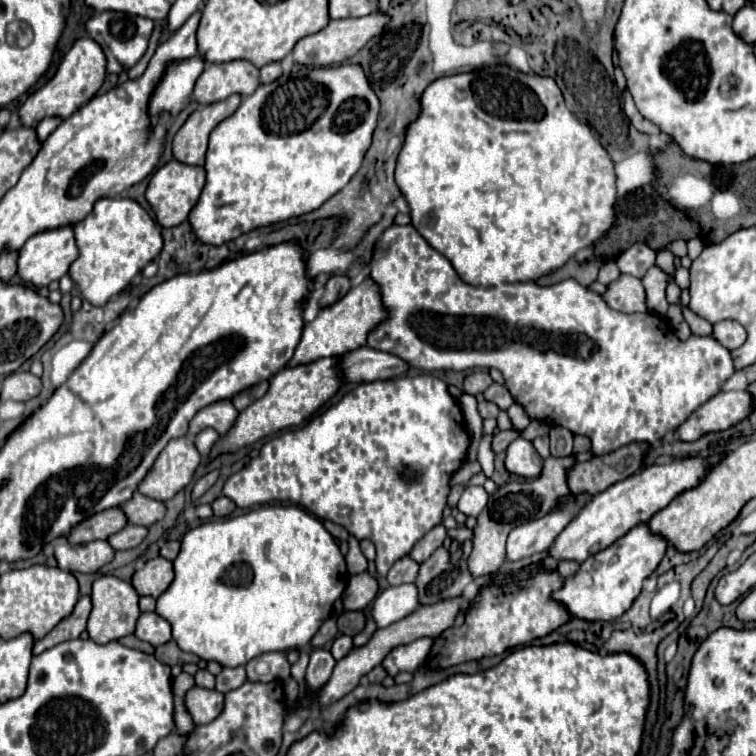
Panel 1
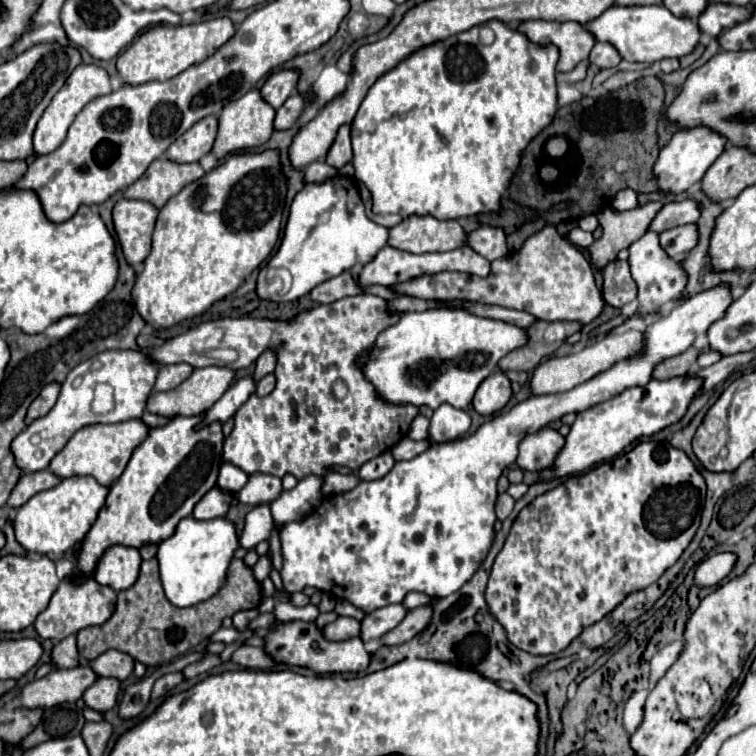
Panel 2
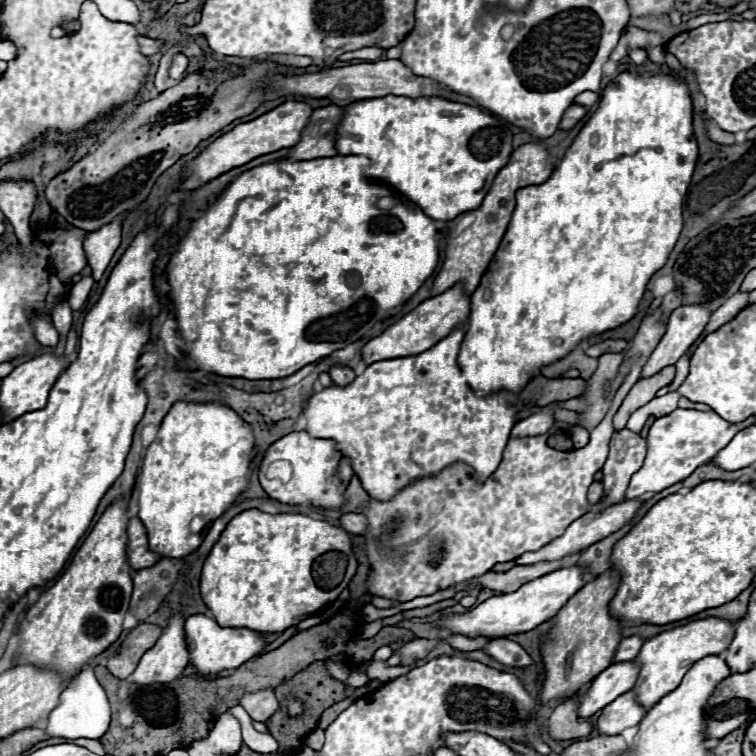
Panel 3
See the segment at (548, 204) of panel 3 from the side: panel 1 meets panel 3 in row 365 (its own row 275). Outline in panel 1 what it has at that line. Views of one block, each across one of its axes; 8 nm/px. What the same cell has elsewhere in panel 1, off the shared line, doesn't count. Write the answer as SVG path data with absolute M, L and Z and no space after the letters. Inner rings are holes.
M490 66L490 68L482 68L480 72L468 72L468 74L456 74L456 76L444 76L444 78L438 78L434 80L422 94L422 114L418 116L418 120L414 120L408 130L406 130L406 142L398 154L398 164L396 164L396 184L400 188L400 192L404 194L404 198L408 200L410 204L410 210L412 210L412 224L414 228L428 240L428 244L432 248L436 248L440 254L444 254L450 262L454 262L454 268L458 272L458 276L466 282L466 284L472 284L472 286L496 286L496 284L502 284L502 282L524 282L524 280L538 280L542 276L548 276L552 274L554 270L562 268L578 250L582 248L588 248L592 244L596 244L616 222L616 214L614 214L614 204L616 204L616 174L614 174L614 162L610 160L608 152L602 148L602 144L592 136L590 128L580 124L576 120L576 116L572 116L572 112L568 112L566 104L564 104L564 98L562 98L562 92L560 88L556 86L556 82L552 78L542 78L542 76L534 76L534 74L522 74L522 72L516 72L508 66Z

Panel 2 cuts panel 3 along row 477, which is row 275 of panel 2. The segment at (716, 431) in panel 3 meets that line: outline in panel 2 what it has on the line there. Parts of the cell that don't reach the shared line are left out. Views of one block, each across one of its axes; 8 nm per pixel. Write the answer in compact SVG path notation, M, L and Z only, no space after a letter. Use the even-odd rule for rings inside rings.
M648 230L640 240L636 240L630 246L628 262L630 262L632 278L638 284L638 310L636 310L636 316L642 316L642 318L654 316L654 318L658 318L658 316L662 316L664 304L682 298L684 288L688 284L688 274L684 272L682 262L672 260L664 252L664 248L660 248L660 238L658 238L656 232Z

